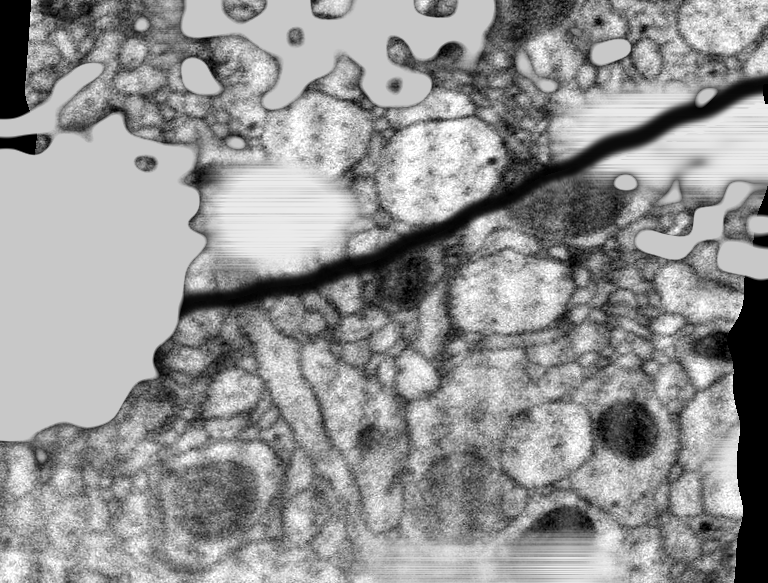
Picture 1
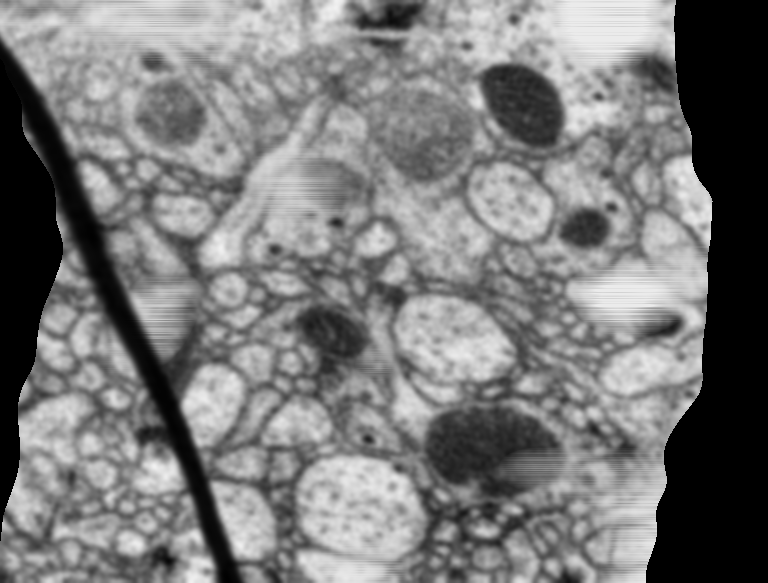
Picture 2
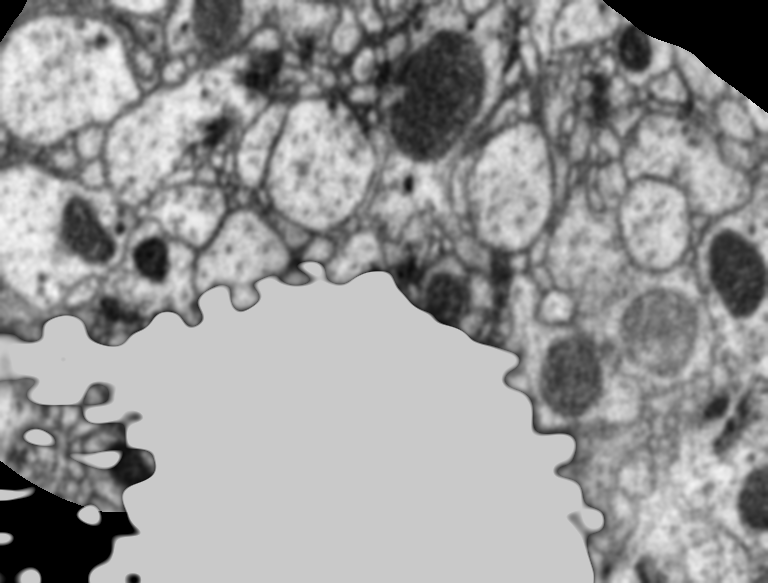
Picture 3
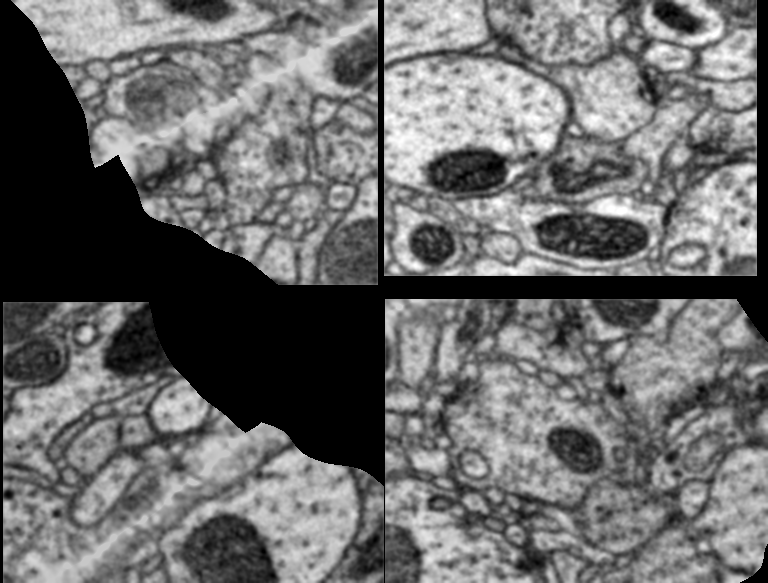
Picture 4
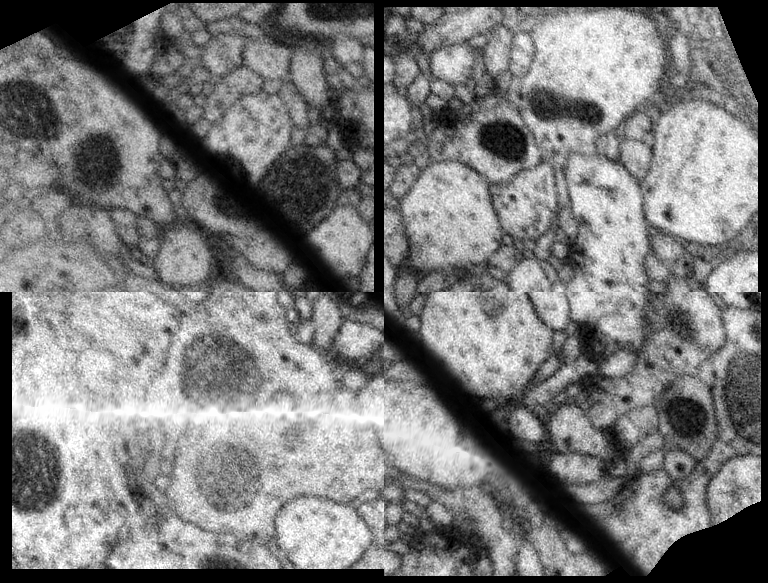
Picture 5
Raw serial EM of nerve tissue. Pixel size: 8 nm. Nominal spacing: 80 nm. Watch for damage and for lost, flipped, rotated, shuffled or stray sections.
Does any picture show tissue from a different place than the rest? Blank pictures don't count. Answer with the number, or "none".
4

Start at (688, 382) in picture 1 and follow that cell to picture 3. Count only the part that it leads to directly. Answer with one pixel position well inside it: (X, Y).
(668, 87)

